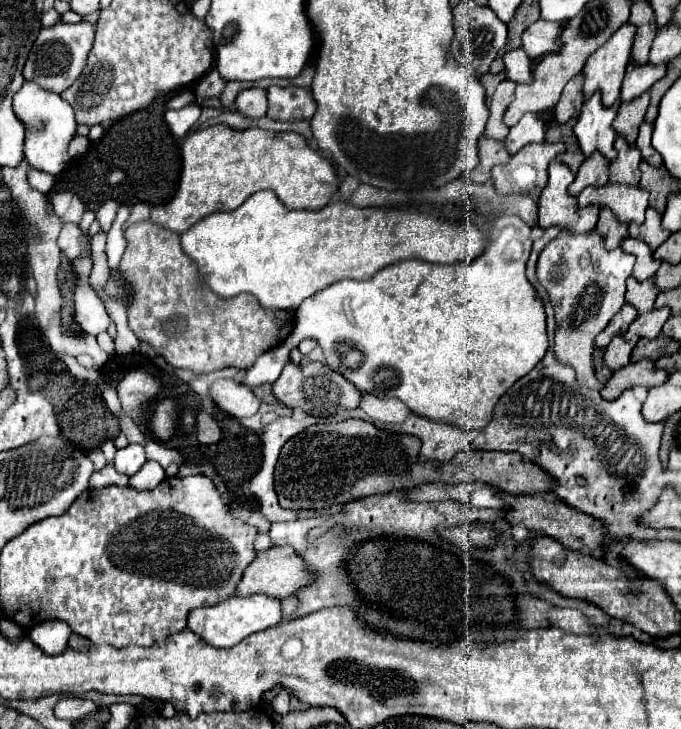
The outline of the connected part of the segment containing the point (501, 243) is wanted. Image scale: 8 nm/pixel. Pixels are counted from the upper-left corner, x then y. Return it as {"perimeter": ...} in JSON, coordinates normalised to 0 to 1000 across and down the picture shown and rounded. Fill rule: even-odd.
{"perimeter":[[[740,294],[725,299],[717,318],[717,340],[693,359],[655,365],[620,357],[590,357],[561,368],[552,379],[535,387],[490,387],[443,414],[435,425],[435,450],[423,466],[414,475],[388,483],[352,527],[364,532],[399,527],[426,494],[429,477],[446,464],[464,464],[479,486],[479,499],[526,535],[549,540],[552,546],[584,546],[608,568],[637,579],[675,582],[684,590],[708,590],[720,579],[731,549],[758,521],[772,516],[805,480],[799,417],[772,381],[772,359],[781,343],[778,318],[775,307],[761,296]],[[499,472],[514,472],[532,483],[535,494],[526,505],[505,502],[505,494],[493,480]]]}

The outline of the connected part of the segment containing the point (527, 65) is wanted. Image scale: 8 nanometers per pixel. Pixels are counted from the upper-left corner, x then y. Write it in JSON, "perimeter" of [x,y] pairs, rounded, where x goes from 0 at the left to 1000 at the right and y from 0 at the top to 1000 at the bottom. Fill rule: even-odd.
{"perimeter":[[[767,66],[743,71],[740,74],[740,88],[743,88],[746,110],[755,110],[761,115],[781,110],[781,88],[784,85],[778,82],[778,77]]]}

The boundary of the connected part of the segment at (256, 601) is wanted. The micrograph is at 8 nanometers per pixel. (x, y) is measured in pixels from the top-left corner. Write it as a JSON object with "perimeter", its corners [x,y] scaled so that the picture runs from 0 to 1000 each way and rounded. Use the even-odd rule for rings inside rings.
{"perimeter":[[[373,815],[373,818],[344,818],[341,823],[329,823],[326,829],[317,831],[300,831],[300,834],[288,834],[279,840],[276,845],[276,861],[297,872],[305,883],[311,886],[323,886],[323,889],[335,889],[349,883],[352,878],[358,878],[361,872],[391,864],[396,859],[405,859],[414,850],[414,829],[408,820],[396,820],[388,815]]]}

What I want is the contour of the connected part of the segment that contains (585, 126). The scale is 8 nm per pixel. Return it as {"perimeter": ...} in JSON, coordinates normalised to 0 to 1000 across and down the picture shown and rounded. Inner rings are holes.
{"perimeter":[[[872,126],[855,143],[855,154],[843,173],[843,184],[858,214],[884,209],[893,219],[902,219],[902,176],[899,165],[905,162],[905,148],[890,148],[881,137],[881,126]]]}

